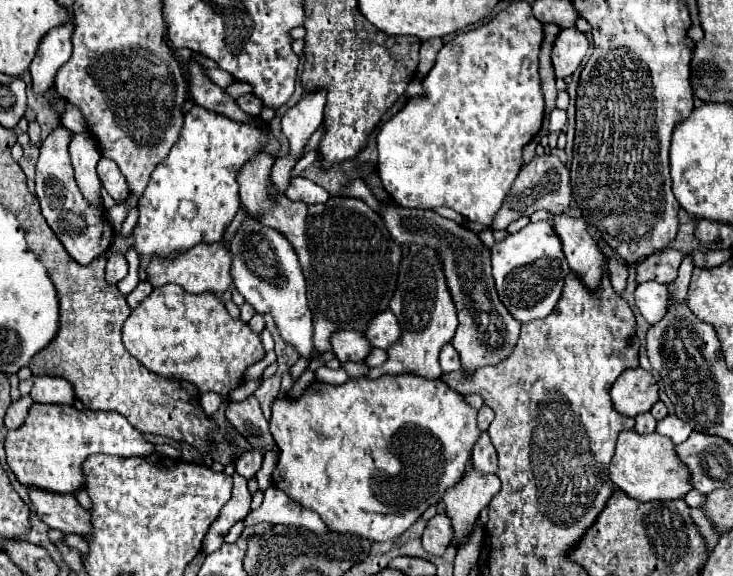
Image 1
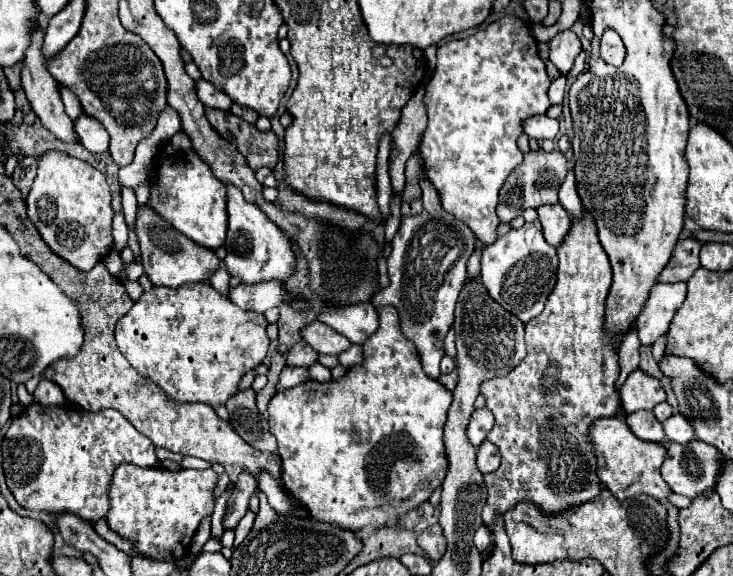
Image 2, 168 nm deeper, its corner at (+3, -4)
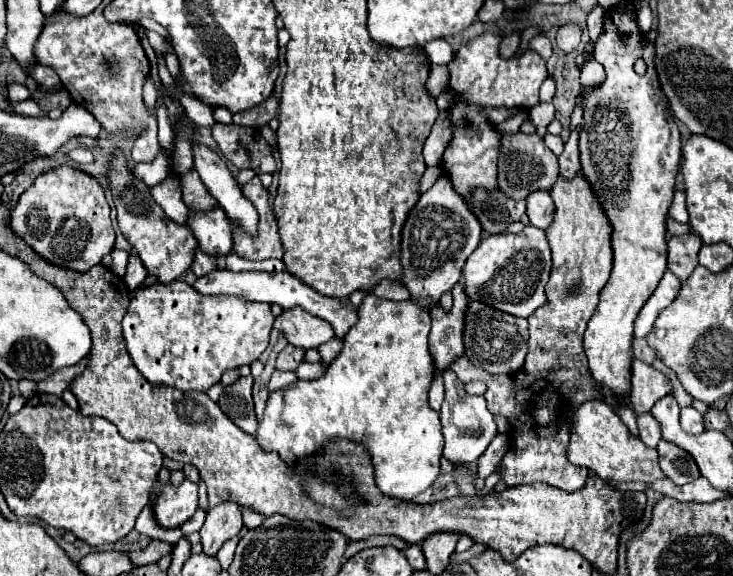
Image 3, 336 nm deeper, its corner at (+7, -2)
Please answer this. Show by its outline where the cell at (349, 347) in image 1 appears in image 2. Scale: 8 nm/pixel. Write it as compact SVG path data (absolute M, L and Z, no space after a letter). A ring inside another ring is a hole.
M312 321L306 327L302 327L300 335L316 353L322 355L340 355L344 349L350 347L348 339L344 339L340 333L336 333L320 321Z

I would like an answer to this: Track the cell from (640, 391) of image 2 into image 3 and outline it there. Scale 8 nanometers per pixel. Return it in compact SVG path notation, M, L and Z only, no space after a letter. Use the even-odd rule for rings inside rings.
M638 359L632 361L630 383L632 387L628 391L628 399L634 413L638 415L648 413L658 399L662 399L672 391L670 381L660 371L656 371L652 365L646 365Z

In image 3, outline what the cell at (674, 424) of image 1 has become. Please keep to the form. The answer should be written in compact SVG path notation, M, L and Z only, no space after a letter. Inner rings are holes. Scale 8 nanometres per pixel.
M684 407L680 411L680 425L682 425L682 431L686 431L688 435L702 433L704 431L702 413L698 413L694 407Z

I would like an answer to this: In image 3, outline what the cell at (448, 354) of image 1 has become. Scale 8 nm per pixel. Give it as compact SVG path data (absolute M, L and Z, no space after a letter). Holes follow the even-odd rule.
M444 369L442 377L444 377L444 385L446 385L446 397L444 397L444 403L440 409L442 433L446 439L444 457L450 459L454 465L456 463L472 463L484 453L484 449L488 447L488 443L496 435L494 417L486 407L486 399L484 397L470 397L464 391L464 385L460 383L460 379L452 373L452 369Z

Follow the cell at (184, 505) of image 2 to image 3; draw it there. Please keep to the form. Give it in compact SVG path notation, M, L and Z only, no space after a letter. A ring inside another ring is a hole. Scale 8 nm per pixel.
M156 479L152 489L158 489L160 493L156 499L150 495L150 507L156 523L164 529L184 525L198 509L198 485L190 479L184 479L180 485L172 485L170 481L162 483Z

